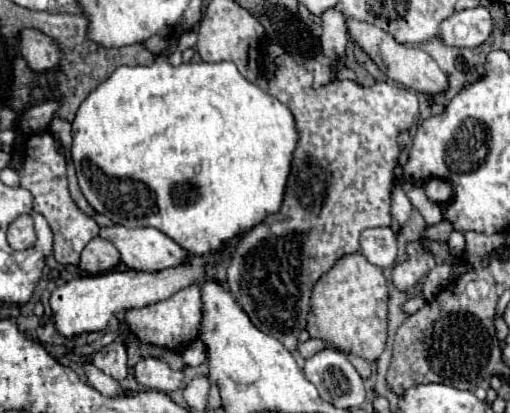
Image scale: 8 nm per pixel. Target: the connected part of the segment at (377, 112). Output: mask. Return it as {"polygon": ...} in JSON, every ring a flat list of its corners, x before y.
{"polygon":[[283,54,275,58,275,64,277,72,269,82,269,94,293,112,301,138,293,154,293,166,279,214,267,216,265,222,239,238,233,258,229,260,231,268,227,268,227,284,259,330,277,338,283,346,287,346,287,350,295,350,297,336,307,324,309,296,315,282,327,274,339,258,359,252,359,234,365,228,391,226,389,212,393,170,401,154,399,134,403,130,411,130,419,102,411,90,403,86,389,86,387,82,363,88,357,82,335,80,327,86,327,96,321,92,317,94,313,88,313,76,305,74,307,70,303,70,293,58]]}

